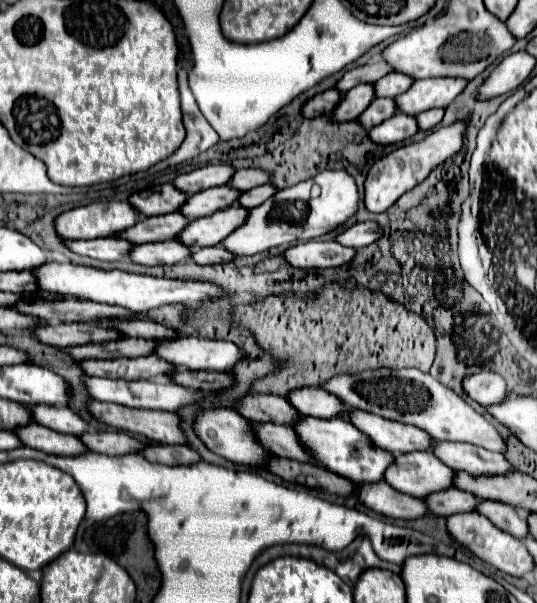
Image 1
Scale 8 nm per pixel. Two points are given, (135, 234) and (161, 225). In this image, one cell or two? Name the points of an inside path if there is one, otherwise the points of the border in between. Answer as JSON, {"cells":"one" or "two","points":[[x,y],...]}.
{"cells":"one","points":[[150,235]]}

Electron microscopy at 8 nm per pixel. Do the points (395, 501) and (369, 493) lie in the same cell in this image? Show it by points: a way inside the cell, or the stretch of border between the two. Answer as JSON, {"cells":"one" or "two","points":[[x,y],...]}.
{"cells":"one","points":[[382,496]]}

